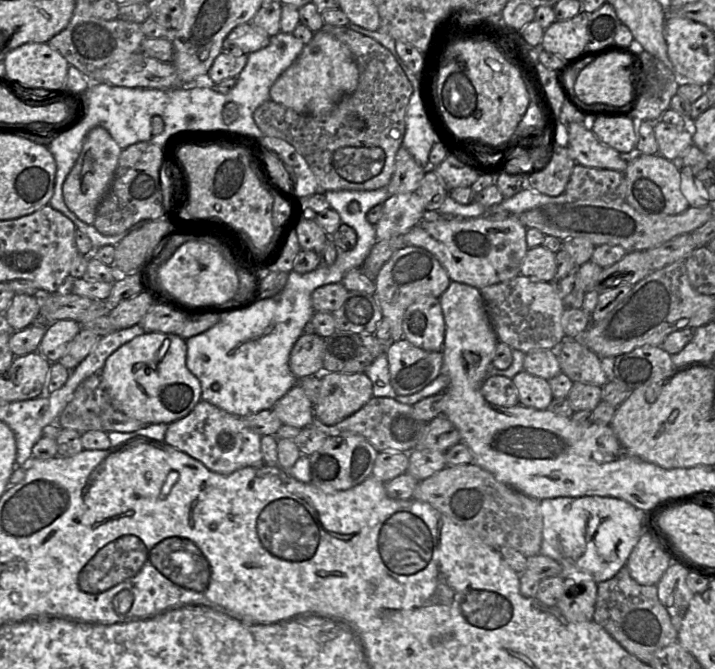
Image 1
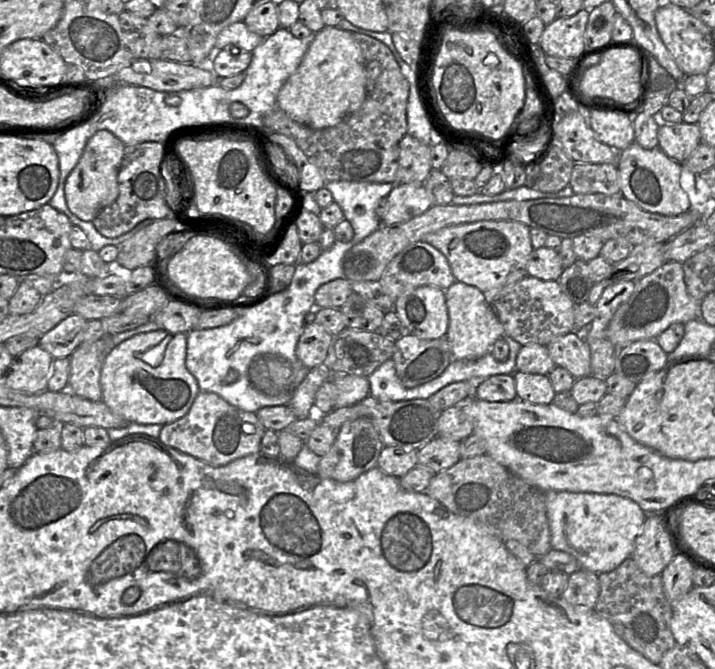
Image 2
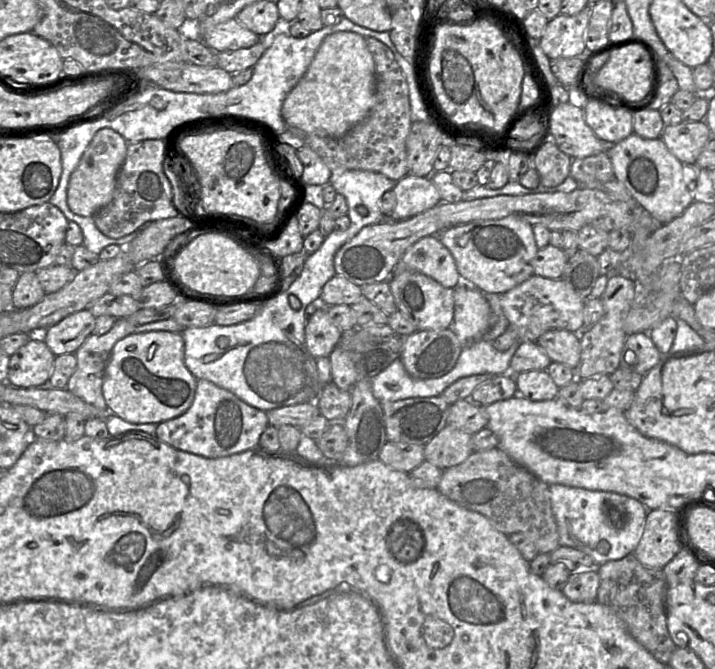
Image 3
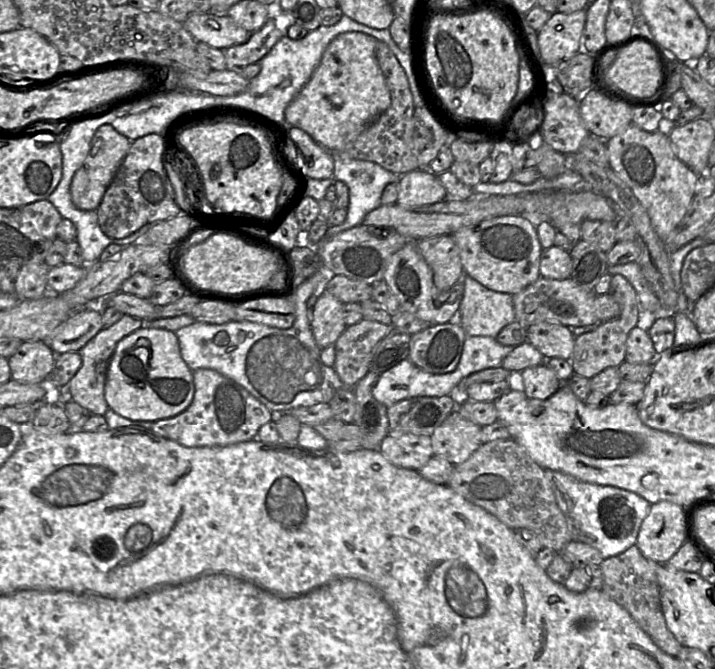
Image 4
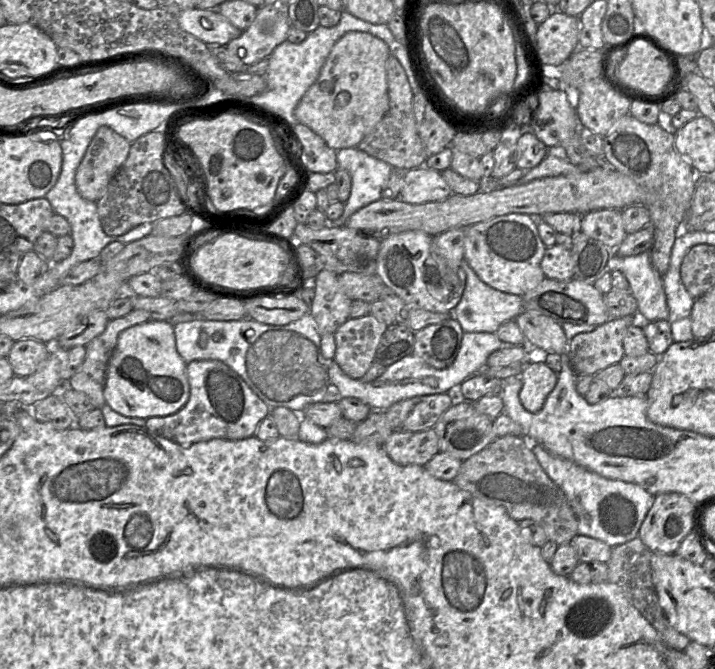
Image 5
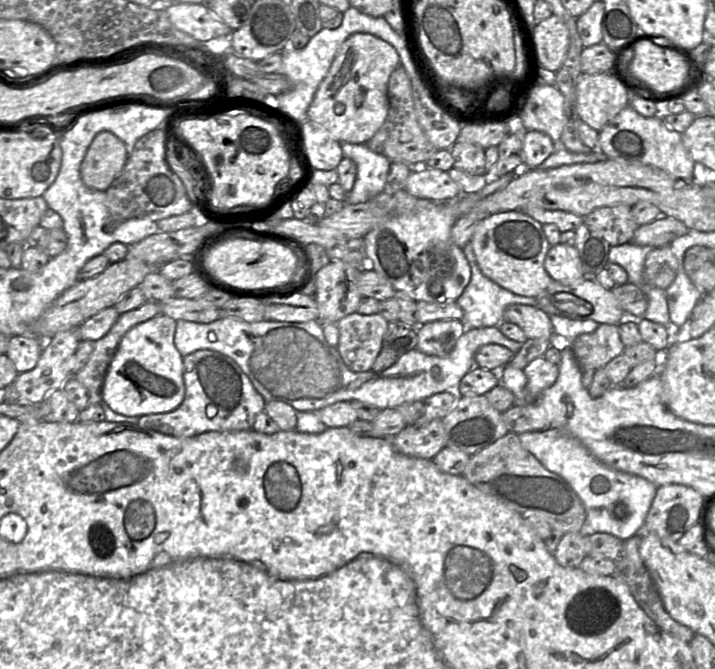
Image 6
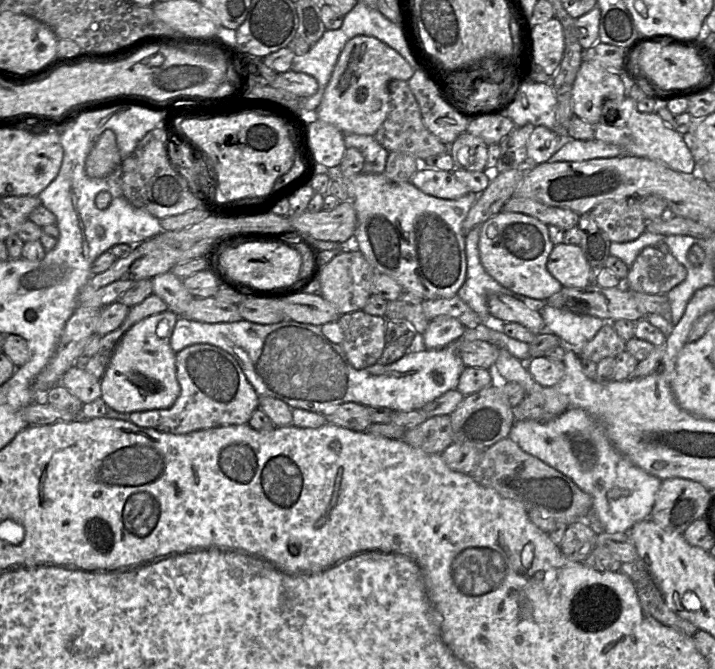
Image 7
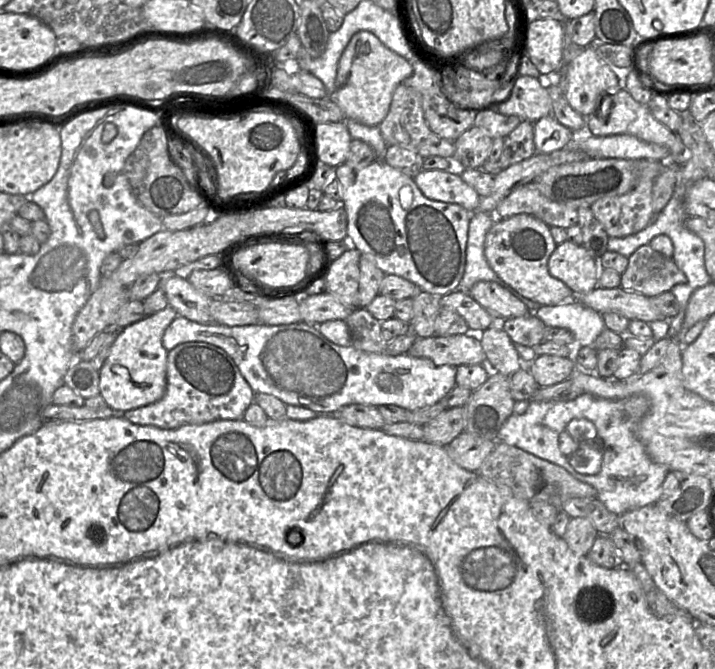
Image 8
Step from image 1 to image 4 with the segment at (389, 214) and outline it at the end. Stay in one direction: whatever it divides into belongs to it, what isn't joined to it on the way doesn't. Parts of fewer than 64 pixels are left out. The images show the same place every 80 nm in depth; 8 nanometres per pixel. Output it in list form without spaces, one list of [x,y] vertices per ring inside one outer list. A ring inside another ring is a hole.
[[[419,168],[401,176],[397,204],[404,209],[418,208],[445,200],[445,187],[428,168]]]

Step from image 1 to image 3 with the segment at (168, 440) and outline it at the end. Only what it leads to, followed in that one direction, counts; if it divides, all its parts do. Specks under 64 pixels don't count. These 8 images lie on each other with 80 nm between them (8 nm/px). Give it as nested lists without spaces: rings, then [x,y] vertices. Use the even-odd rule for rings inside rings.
[[[197,379],[189,409],[176,418],[159,423],[155,435],[178,450],[216,459],[259,447],[259,438],[268,425],[265,411],[248,405],[209,380]]]

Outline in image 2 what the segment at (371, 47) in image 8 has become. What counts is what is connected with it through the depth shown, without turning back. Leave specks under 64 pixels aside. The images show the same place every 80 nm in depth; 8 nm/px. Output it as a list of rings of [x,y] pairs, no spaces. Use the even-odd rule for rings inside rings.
[[[324,26],[314,34],[314,39],[297,70],[288,78],[277,96],[277,107],[292,120],[314,129],[325,129],[341,123],[348,115],[358,110],[366,97],[366,70],[359,44],[351,31],[336,26]]]

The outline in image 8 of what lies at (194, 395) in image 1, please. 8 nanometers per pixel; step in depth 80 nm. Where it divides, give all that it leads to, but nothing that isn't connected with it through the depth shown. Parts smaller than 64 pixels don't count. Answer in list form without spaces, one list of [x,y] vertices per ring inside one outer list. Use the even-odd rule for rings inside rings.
[[[168,305],[164,310],[146,316],[116,332],[109,355],[99,371],[100,395],[117,413],[143,407],[162,399],[167,384],[168,351],[162,338],[167,327],[178,316]]]

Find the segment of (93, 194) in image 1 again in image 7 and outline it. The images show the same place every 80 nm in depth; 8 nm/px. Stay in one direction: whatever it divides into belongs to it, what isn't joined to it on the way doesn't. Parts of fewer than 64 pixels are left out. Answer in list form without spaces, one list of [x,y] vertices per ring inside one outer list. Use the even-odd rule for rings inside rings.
[[[106,129],[86,158],[85,172],[90,178],[103,178],[118,169],[121,161],[116,135],[112,130]]]

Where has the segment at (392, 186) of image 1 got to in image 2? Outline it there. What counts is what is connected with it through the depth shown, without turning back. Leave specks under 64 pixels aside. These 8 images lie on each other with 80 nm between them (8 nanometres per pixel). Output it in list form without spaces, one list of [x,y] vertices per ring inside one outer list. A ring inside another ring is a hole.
[[[406,134],[399,143],[399,167],[393,184],[424,183],[433,169],[431,150],[431,145]]]

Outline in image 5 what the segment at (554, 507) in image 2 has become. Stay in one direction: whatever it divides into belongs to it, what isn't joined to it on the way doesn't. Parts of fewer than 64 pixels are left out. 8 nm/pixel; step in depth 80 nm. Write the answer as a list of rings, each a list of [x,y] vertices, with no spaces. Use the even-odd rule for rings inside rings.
[[[531,443],[531,450],[542,469],[566,495],[578,519],[578,535],[596,538],[612,548],[638,536],[655,496],[637,484],[605,478],[571,460],[550,453],[539,444]]]

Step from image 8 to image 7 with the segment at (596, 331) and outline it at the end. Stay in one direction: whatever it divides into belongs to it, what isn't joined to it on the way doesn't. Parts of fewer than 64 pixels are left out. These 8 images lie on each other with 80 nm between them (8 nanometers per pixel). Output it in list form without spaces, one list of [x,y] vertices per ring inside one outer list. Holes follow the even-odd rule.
[[[545,305],[540,310],[545,329],[554,333],[566,347],[581,349],[607,322],[599,317],[578,315]]]

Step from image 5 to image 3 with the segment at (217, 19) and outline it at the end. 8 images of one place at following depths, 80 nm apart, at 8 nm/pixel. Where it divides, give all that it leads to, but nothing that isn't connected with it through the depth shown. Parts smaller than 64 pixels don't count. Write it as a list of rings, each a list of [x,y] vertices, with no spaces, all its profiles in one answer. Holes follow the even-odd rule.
[[[235,18],[202,33],[202,41],[214,52],[249,48],[259,40],[259,35],[247,29]]]

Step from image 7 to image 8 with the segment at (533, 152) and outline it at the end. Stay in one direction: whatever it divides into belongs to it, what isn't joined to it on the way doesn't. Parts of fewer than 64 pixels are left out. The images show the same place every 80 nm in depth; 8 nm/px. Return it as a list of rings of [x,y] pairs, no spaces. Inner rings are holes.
[[[553,114],[534,123],[535,154],[550,154],[563,149],[572,139],[573,131],[562,125]]]

